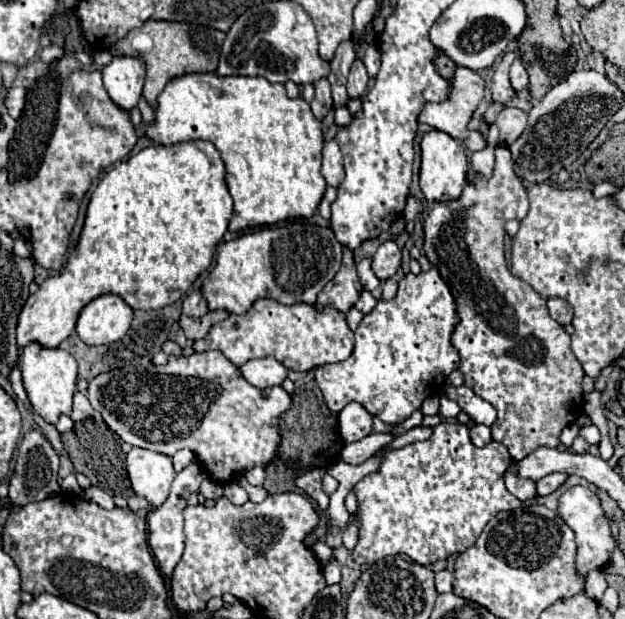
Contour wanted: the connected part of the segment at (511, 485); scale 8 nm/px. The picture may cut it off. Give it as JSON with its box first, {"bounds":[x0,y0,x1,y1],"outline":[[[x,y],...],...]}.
{"bounds":[505,463,537,501],"outline":[[[517,463],[511,465],[511,469],[507,471],[505,475],[505,485],[507,485],[507,491],[513,493],[517,499],[521,501],[527,501],[527,499],[535,499],[537,497],[537,487],[535,487],[535,481],[533,479],[523,479],[517,475],[519,467]]]}

